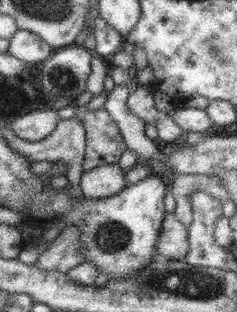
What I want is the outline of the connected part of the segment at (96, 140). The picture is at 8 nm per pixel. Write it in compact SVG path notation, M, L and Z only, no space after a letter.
M103 107L98 110L77 110L73 117L81 122L85 132L82 170L86 172L102 164L117 164L126 146L117 124Z

